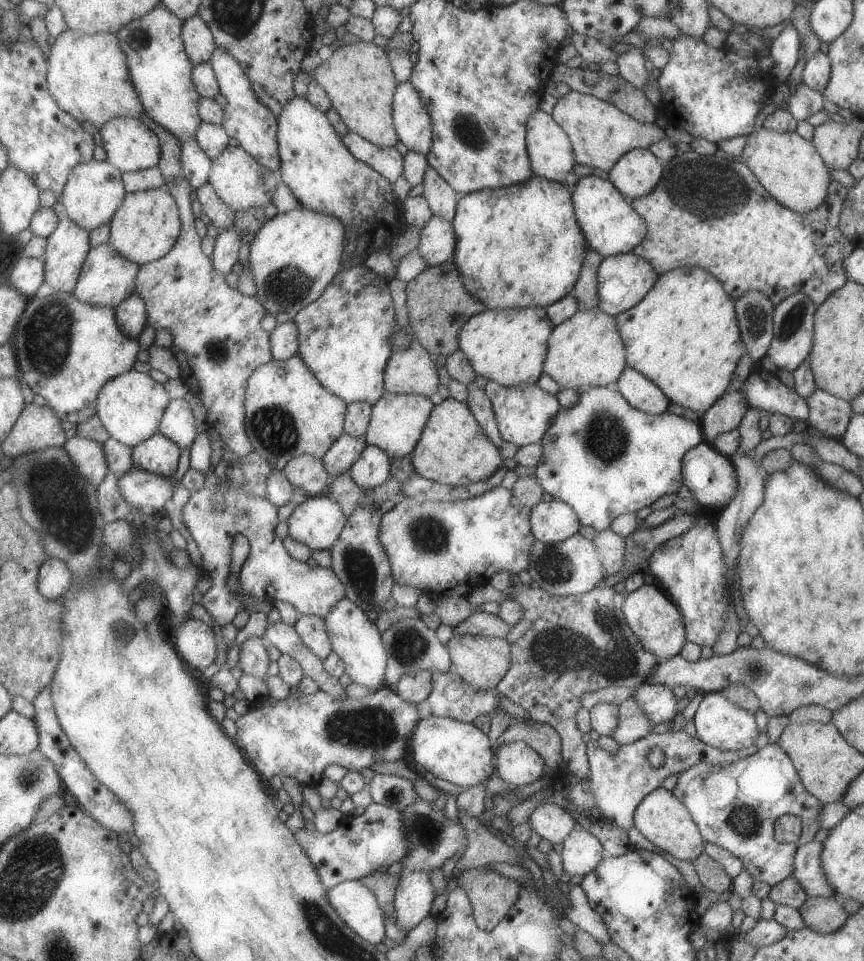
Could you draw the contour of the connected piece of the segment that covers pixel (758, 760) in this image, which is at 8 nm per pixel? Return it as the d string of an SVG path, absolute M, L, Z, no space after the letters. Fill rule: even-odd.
M767 743L765 747L731 764L697 763L679 773L671 792L688 810L705 842L728 850L735 858L741 860L743 869L751 875L753 881L764 882L770 887L790 876L793 870L793 857L798 846L811 842L814 834L820 829L817 811L821 810L822 804L805 790L791 759L777 743ZM782 814L793 814L800 818L802 829L794 842L779 843L773 837L773 822Z

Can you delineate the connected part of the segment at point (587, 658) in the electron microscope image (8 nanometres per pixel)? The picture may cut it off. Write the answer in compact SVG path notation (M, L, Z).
M602 582L585 594L566 597L522 584L511 586L505 590L507 591L517 592L507 599L513 599L521 605L522 617L510 626L510 631L504 638L509 645L510 665L495 689L513 704L521 706L533 721L547 723L559 733L560 753L567 771L584 779L588 773L587 744L583 743L582 733L575 727L575 712L582 707L582 696L608 686L624 686L635 690L643 684L648 672L659 660L650 652L644 651L629 630L622 611L625 595L603 586Z

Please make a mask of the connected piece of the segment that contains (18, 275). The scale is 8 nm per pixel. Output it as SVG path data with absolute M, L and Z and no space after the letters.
M22 256L13 268L9 283L17 287L28 298L42 294L46 282L46 261Z

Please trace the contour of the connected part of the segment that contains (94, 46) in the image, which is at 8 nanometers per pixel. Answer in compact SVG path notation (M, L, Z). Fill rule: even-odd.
M67 29L55 41L48 58L48 86L62 107L81 122L92 123L97 130L117 117L139 119L142 103L130 81L126 55L113 33L85 34Z

